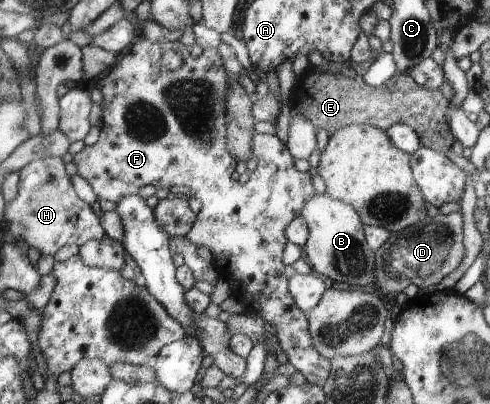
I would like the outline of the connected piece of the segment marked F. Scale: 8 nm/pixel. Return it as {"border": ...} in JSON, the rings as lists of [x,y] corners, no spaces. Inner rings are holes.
{"border":[[[143,39],[141,43],[133,42],[124,53],[119,55],[118,62],[113,66],[113,71],[109,71],[103,79],[97,80],[97,88],[101,89],[103,94],[103,117],[102,127],[100,128],[100,136],[98,141],[90,146],[85,146],[81,151],[72,155],[72,162],[77,166],[77,176],[83,176],[83,179],[91,185],[95,195],[98,199],[107,199],[117,203],[121,198],[128,195],[135,195],[139,189],[144,185],[153,185],[156,189],[170,188],[176,185],[183,187],[189,187],[191,196],[196,197],[201,201],[202,208],[196,215],[195,223],[191,231],[187,232],[183,241],[189,240],[193,245],[197,247],[207,246],[213,255],[213,262],[220,265],[221,270],[227,276],[229,283],[235,286],[234,295],[239,307],[243,307],[244,311],[255,311],[258,317],[261,318],[266,324],[272,325],[276,330],[276,338],[279,340],[280,346],[287,354],[288,362],[295,367],[297,371],[305,376],[307,383],[312,386],[322,385],[327,381],[328,373],[330,370],[330,360],[324,358],[313,345],[311,334],[308,330],[308,316],[307,313],[302,312],[296,305],[293,296],[289,293],[288,278],[285,276],[284,263],[282,255],[286,246],[287,238],[285,237],[285,228],[293,219],[300,215],[304,205],[316,194],[313,189],[312,172],[299,172],[295,170],[295,159],[289,153],[286,145],[282,143],[282,140],[277,138],[277,135],[256,133],[253,136],[251,143],[251,150],[253,155],[258,159],[256,169],[249,174],[249,179],[245,184],[239,184],[237,179],[231,179],[231,173],[233,173],[233,167],[235,167],[235,161],[233,161],[233,155],[229,155],[229,149],[226,147],[226,127],[228,119],[226,118],[226,99],[228,90],[230,89],[229,73],[223,67],[223,61],[219,56],[217,48],[208,48],[207,50],[200,50],[198,46],[191,49],[181,42],[152,42],[150,39]],[[165,51],[175,51],[179,55],[184,55],[185,59],[194,58],[197,63],[183,63],[183,69],[181,71],[163,71],[161,69],[161,55],[165,55]]]}

